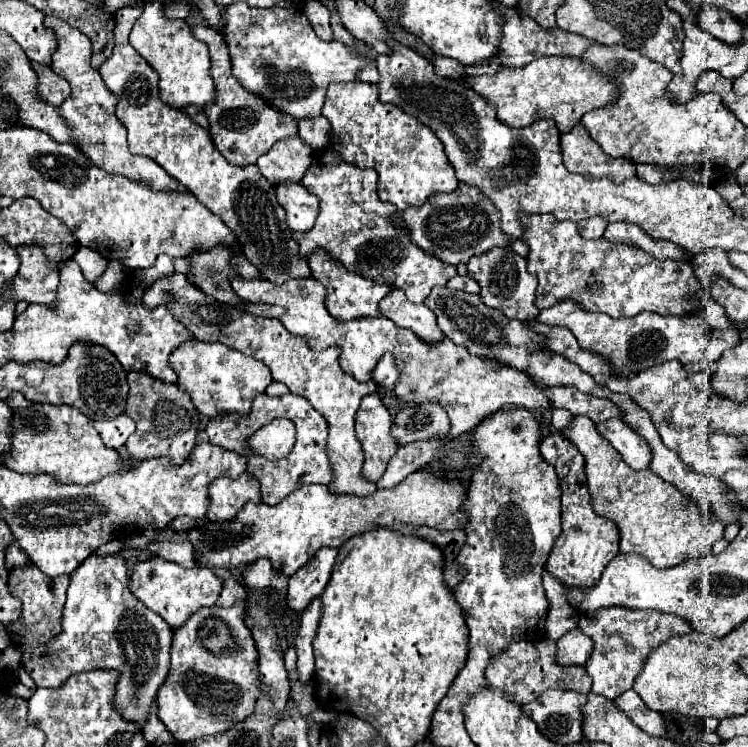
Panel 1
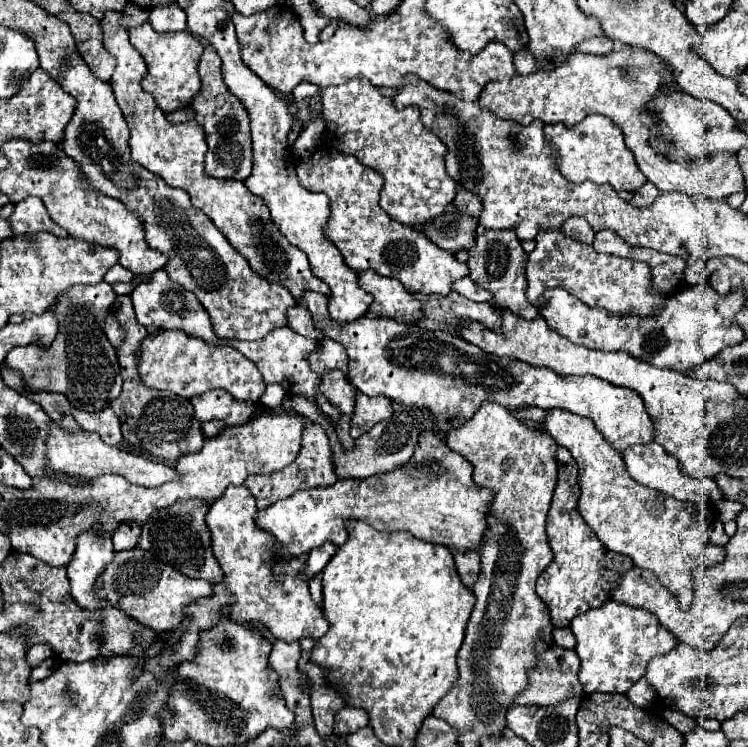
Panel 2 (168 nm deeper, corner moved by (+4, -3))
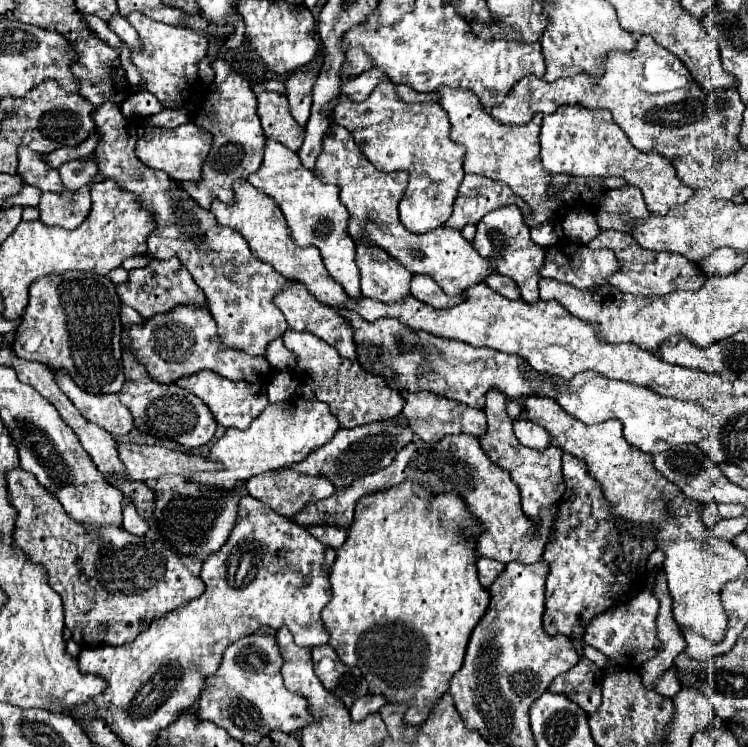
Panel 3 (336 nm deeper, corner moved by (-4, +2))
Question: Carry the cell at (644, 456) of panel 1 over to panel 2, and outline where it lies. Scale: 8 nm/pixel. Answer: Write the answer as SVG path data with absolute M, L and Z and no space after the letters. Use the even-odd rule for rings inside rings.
M648 443L648 445L634 445L630 449L624 449L620 451L622 453L622 459L626 463L626 469L628 473L642 485L646 487L654 487L658 491L664 491L666 495L670 497L676 497L680 501L700 501L704 497L710 497L710 499L720 499L722 493L716 485L716 481L712 477L704 477L704 479L692 479L692 477L684 477L680 473L680 467L678 467L678 461L668 457L668 453L664 451L662 445L658 443Z

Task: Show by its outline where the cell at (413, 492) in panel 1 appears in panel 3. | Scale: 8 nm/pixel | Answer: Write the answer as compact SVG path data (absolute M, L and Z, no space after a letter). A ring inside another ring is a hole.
M468 434L444 436L436 444L424 444L422 440L414 440L396 454L394 462L388 468L354 480L354 484L350 488L334 492L328 500L320 500L316 504L310 504L300 514L296 514L294 520L300 526L334 524L334 526L348 528L352 524L354 506L360 496L366 496L366 494L378 492L378 490L386 490L390 486L400 484L406 478L432 490L432 494L458 492L466 500L470 512L476 518L480 518L480 522L484 526L484 532L476 538L480 554L484 558L492 558L492 560L498 560L504 564L508 564L512 560L522 562L522 564L534 564L540 560L546 544L552 540L552 530L554 530L552 524L556 522L558 506L552 504L548 508L542 508L540 522L534 528L534 522L528 520L528 516L520 508L518 486L512 482L510 474L504 468L500 468L498 464L492 464L488 454L480 448L478 440Z

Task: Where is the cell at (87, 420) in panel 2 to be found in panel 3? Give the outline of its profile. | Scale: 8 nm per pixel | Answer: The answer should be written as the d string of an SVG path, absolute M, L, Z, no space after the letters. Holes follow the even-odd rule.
M52 370L60 390L72 400L80 414L110 432L112 436L124 436L132 430L132 414L122 406L118 394L90 394L84 392L64 370Z

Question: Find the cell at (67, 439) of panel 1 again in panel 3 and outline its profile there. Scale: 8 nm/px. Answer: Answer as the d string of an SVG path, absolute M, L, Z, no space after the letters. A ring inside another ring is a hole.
M118 444L118 456L126 466L126 476L130 480L154 480L162 474L194 474L204 470L222 470L220 462L198 454L186 454L170 450L164 446L138 446L138 444Z

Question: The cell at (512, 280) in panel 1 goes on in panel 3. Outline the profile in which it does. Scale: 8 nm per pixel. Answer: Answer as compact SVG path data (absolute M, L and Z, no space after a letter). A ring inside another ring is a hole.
M518 206L500 208L484 216L484 220L476 224L476 236L472 244L480 256L496 264L498 274L504 274L516 280L522 292L522 300L526 302L538 300L538 280L540 280L540 268L544 266L544 248L532 242L530 228L524 224L524 216Z

